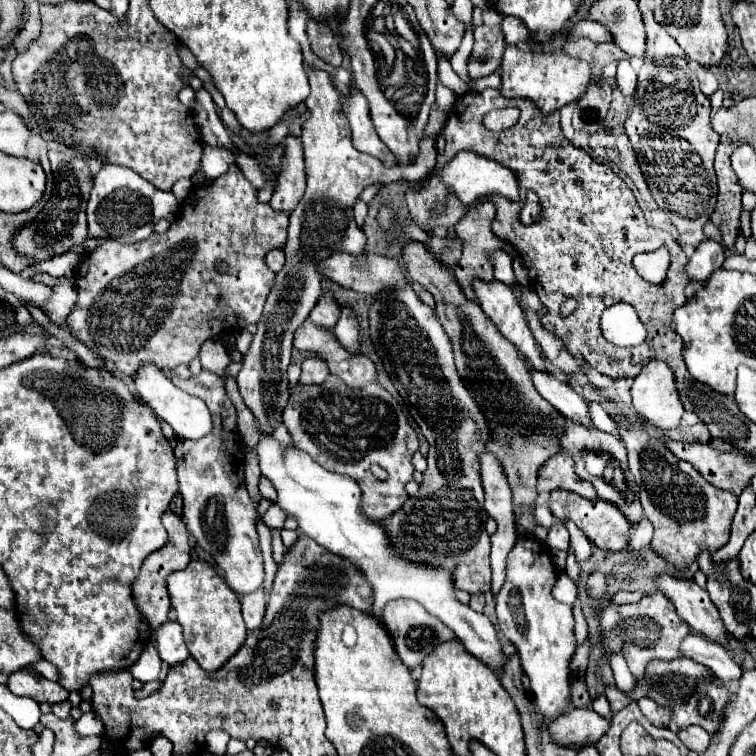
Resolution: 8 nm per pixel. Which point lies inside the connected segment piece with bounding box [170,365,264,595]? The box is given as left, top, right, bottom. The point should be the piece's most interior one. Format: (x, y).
(218, 510)

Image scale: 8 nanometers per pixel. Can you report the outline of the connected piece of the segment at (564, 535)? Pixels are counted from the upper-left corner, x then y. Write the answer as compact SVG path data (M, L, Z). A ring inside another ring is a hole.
M554 521L552 523L550 533L548 533L548 539L546 539L546 545L548 547L554 547L554 549L568 551L568 531L566 531L566 527L560 521Z

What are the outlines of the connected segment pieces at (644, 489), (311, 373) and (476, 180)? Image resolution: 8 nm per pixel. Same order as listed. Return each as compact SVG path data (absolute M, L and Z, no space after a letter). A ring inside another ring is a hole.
M642 423L632 429L620 427L622 441L628 449L630 471L640 485L644 515L654 525L652 551L664 557L674 569L688 569L704 551L714 553L730 539L730 525L736 513L738 497L730 491L716 489L686 461L674 457L660 437L646 431Z
M310 357L302 361L302 375L300 375L300 383L304 385L322 385L322 381L326 381L328 377L328 367L322 359L318 357Z
M458 153L440 173L442 181L452 187L452 191L456 193L456 197L464 203L464 205L472 205L480 195L488 195L488 193L500 193L506 195L510 199L518 199L518 181L514 177L514 173L506 167L502 167L500 163L494 163L486 157L480 157L476 153Z

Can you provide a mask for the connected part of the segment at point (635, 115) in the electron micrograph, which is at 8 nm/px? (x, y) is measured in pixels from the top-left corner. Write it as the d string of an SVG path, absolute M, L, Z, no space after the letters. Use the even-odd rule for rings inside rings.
M684 59L644 63L638 73L634 99L634 111L626 119L626 135L636 153L646 153L646 161L638 161L644 179L658 207L670 215L672 225L680 233L680 241L696 247L704 241L702 229L714 213L718 195L712 167L718 135L710 127L710 99L698 89L696 73ZM666 185L670 185L670 189L666 189Z

